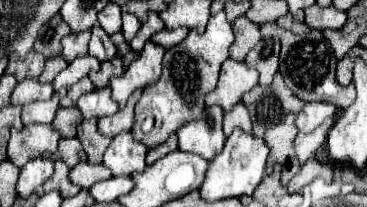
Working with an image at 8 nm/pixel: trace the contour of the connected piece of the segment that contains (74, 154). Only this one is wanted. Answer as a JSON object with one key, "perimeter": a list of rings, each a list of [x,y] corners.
{"perimeter":[[[61,139],[57,151],[53,155],[49,155],[49,159],[53,159],[53,161],[61,159],[63,163],[67,163],[67,167],[75,167],[77,163],[85,161],[87,155],[83,153],[79,139]]]}

